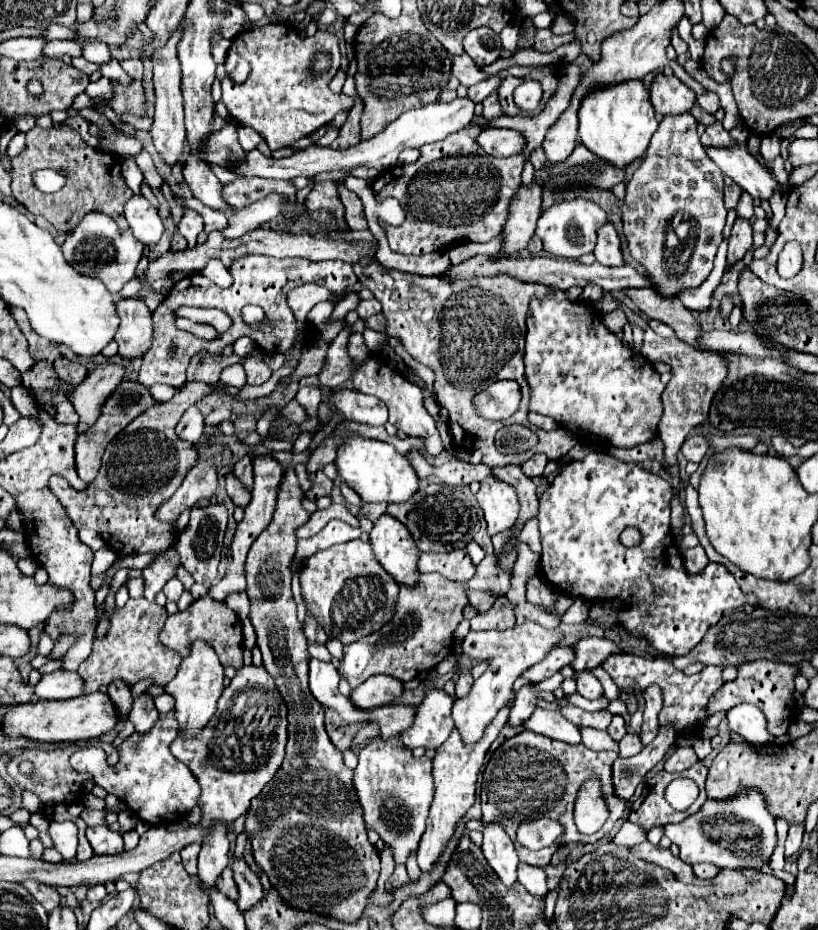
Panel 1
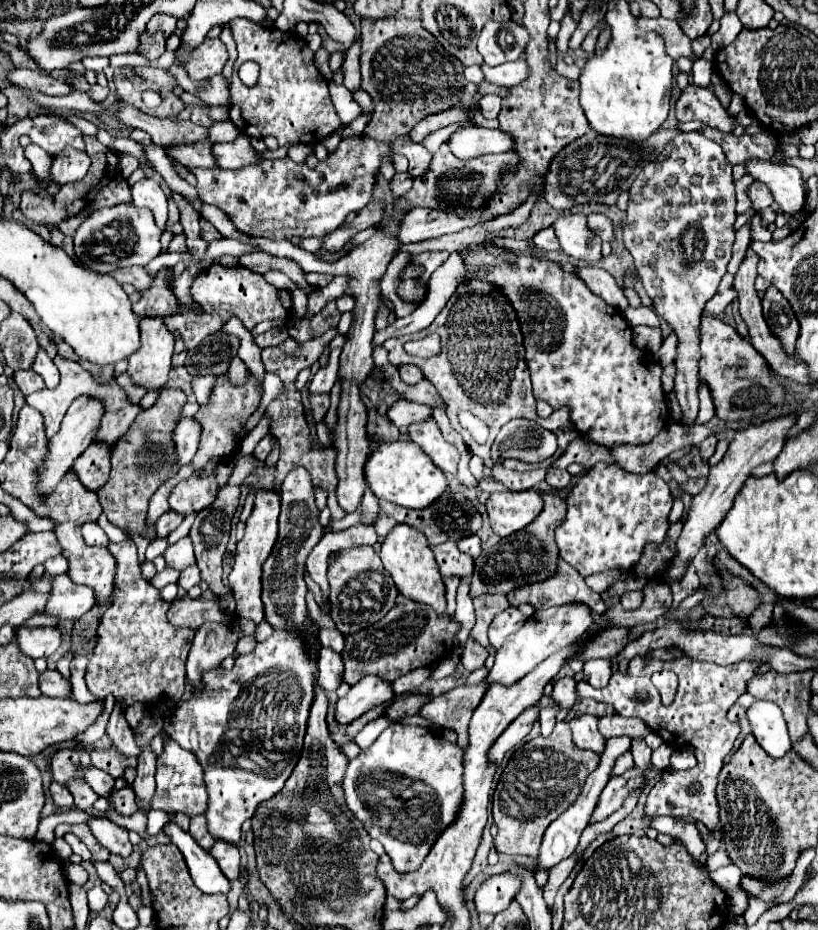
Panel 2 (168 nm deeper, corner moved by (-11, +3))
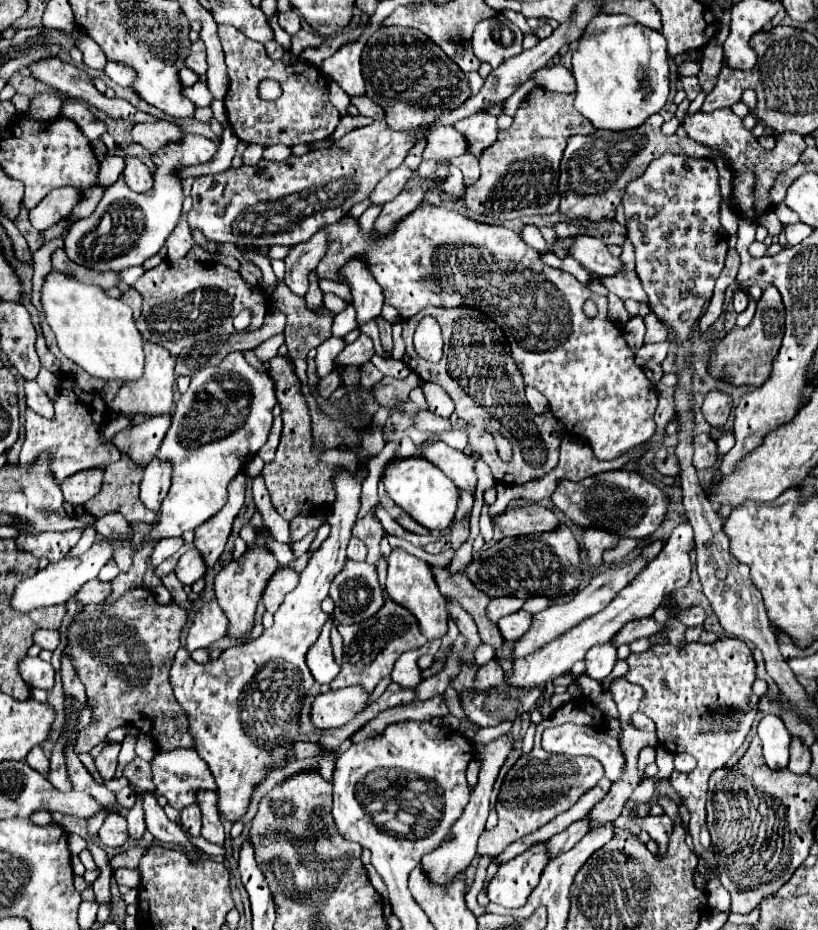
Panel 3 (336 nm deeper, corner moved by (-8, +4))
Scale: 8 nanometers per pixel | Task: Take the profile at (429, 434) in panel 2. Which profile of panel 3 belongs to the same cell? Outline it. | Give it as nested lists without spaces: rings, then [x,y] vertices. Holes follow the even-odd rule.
[[[422,442],[418,446],[422,456],[436,464],[460,490],[474,492],[476,476],[474,476],[474,462],[460,450],[450,448],[444,442]]]

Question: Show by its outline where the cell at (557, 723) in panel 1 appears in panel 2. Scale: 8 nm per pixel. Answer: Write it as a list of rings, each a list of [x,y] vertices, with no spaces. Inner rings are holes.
[[[571,713],[565,721],[571,725],[575,747],[579,747],[579,749],[589,749],[589,751],[593,751],[593,753],[603,755],[603,749],[605,749],[607,739],[605,739],[605,737],[599,733],[599,729],[597,729],[597,717]]]

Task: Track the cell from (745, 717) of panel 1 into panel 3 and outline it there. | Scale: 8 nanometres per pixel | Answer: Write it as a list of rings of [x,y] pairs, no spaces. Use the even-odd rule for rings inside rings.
[[[766,714],[758,724],[758,736],[762,740],[766,764],[774,770],[786,768],[790,736],[784,722],[776,714]]]

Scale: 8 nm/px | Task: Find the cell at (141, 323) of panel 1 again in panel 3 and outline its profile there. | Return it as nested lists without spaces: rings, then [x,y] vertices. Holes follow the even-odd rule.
[[[144,342],[144,352],[146,352],[146,364],[144,364],[144,374],[142,378],[138,378],[138,382],[126,382],[118,396],[110,402],[110,412],[122,412],[122,414],[128,414],[128,416],[134,416],[134,414],[150,414],[150,416],[156,416],[156,414],[164,414],[164,412],[172,412],[174,408],[174,382],[176,382],[176,376],[174,376],[174,364],[176,364],[176,358],[160,344],[156,342]]]

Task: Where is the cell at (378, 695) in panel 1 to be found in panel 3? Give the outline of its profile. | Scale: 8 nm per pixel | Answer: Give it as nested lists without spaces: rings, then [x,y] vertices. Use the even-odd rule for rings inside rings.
[[[350,686],[318,694],[312,706],[312,722],[320,730],[338,728],[350,722],[370,702],[370,694],[362,686]]]

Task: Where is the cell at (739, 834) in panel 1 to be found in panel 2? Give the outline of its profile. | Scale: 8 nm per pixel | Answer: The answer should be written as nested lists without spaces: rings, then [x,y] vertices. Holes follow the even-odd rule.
[[[655,817],[651,821],[651,827],[657,831],[657,833],[667,833],[671,837],[677,837],[681,839],[681,843],[685,843],[687,851],[693,855],[693,859],[699,863],[699,855],[705,851],[705,843],[701,841],[699,837],[699,831],[693,823],[687,823],[687,821],[679,821],[679,819],[673,819],[673,817]]]

